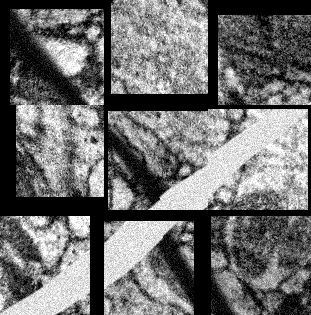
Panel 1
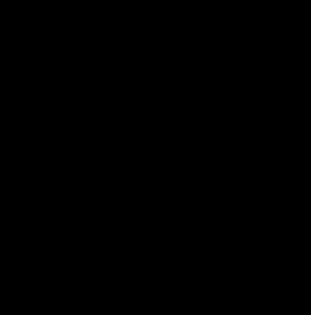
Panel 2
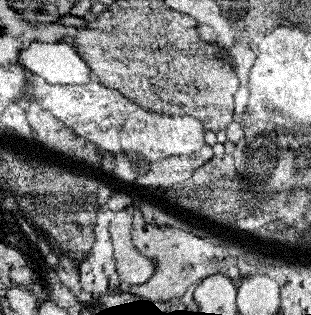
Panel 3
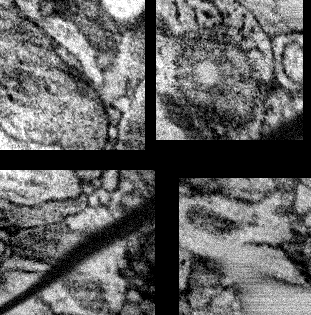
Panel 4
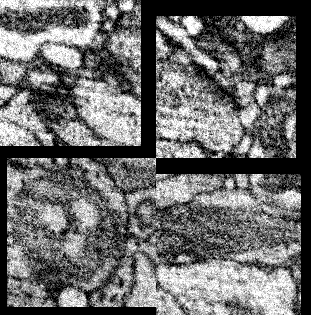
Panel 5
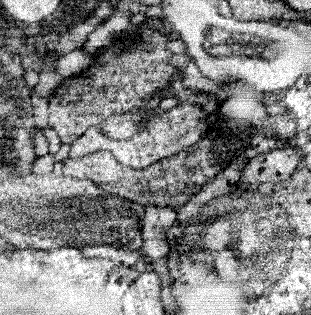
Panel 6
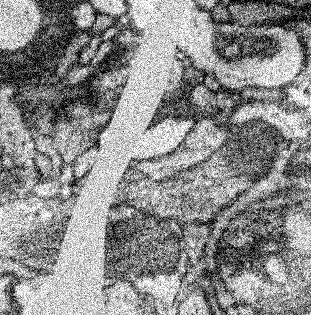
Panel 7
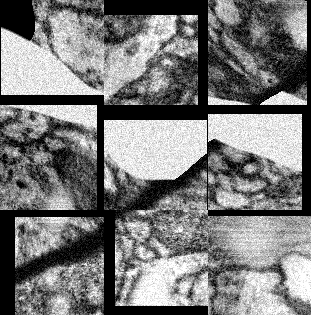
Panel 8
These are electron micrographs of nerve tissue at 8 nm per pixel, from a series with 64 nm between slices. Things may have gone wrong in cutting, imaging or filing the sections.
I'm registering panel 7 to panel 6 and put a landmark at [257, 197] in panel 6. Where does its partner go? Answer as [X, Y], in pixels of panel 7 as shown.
[306, 198]

